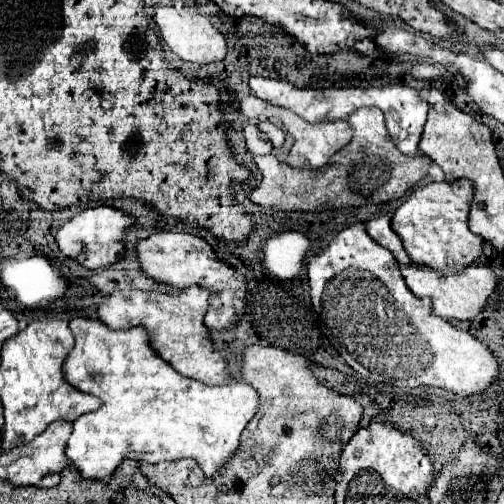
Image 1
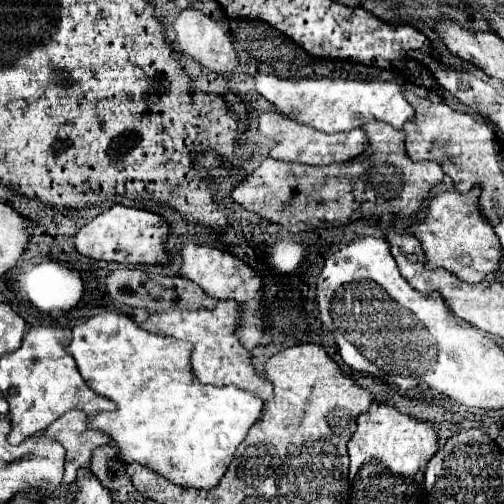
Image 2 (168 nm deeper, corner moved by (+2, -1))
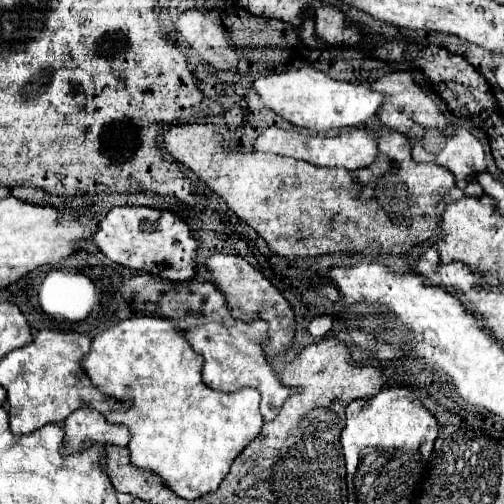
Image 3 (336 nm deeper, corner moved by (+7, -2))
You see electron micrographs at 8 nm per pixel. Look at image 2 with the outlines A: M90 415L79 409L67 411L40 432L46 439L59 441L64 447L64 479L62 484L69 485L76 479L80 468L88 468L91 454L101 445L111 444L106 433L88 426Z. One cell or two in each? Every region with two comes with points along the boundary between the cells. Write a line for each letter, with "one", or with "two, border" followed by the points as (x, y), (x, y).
A: one

